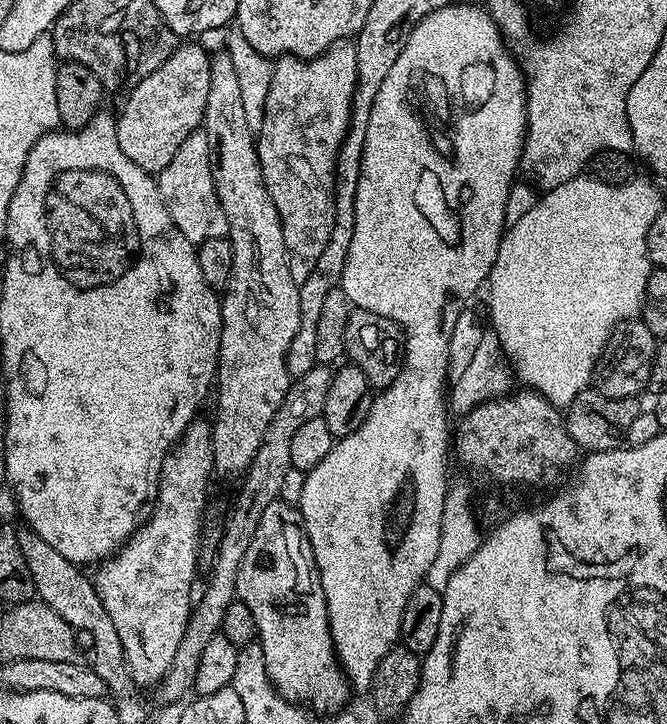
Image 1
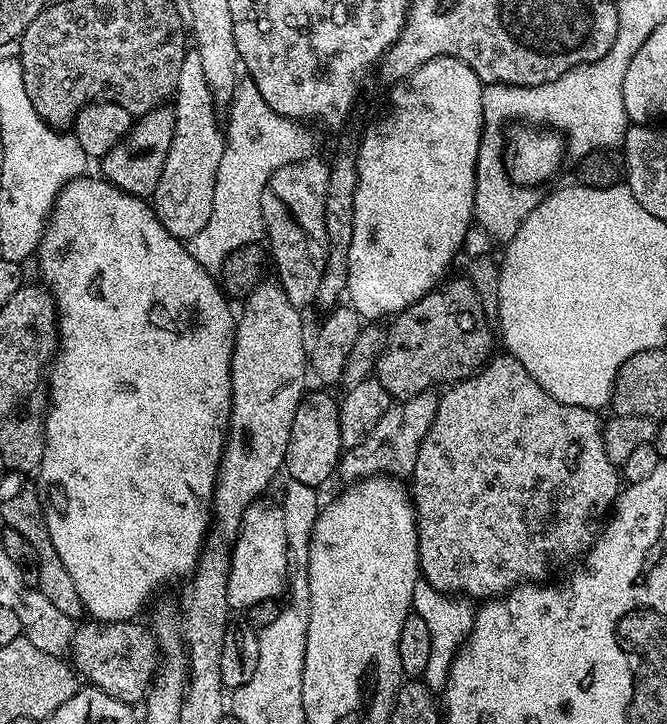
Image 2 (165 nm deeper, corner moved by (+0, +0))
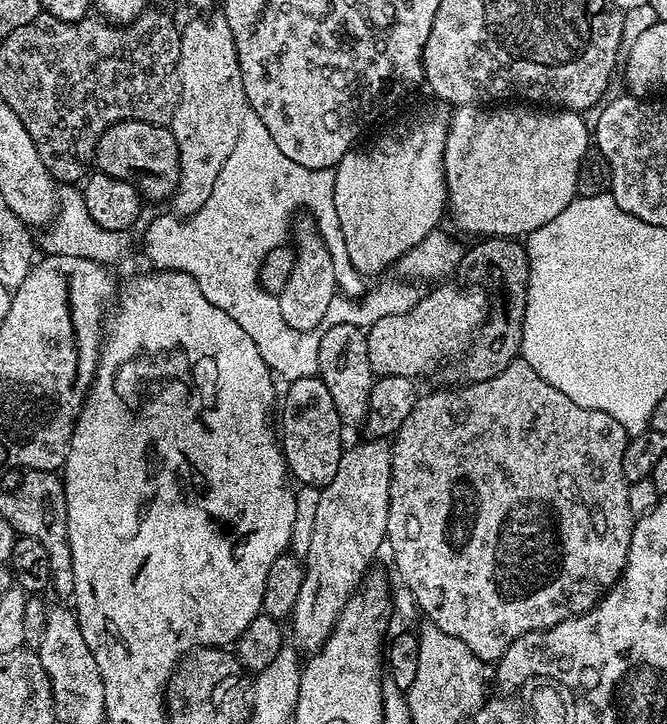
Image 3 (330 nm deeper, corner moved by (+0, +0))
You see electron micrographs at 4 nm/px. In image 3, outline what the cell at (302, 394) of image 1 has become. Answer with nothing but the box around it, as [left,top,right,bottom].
[367,282,490,378]

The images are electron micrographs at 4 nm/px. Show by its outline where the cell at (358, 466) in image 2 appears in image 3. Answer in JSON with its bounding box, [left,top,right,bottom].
[290,439,391,654]

